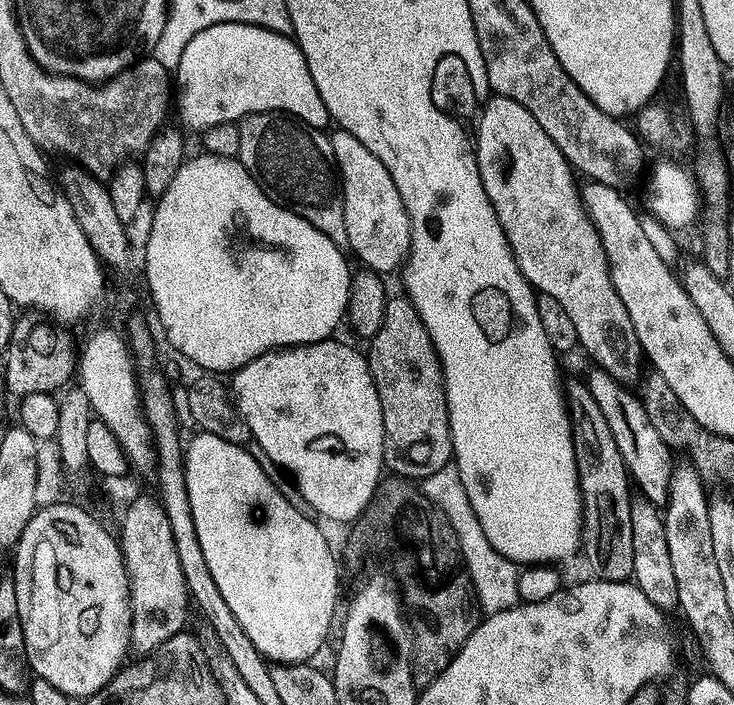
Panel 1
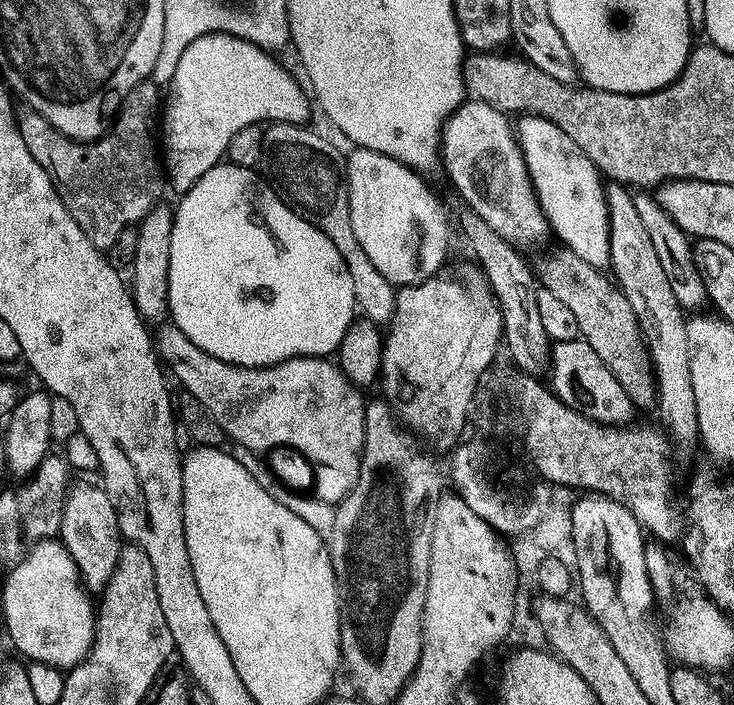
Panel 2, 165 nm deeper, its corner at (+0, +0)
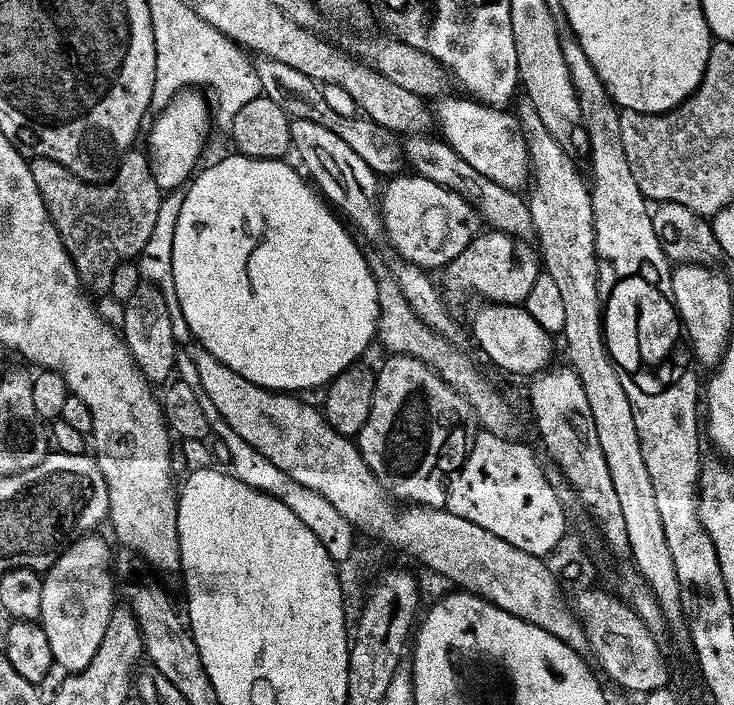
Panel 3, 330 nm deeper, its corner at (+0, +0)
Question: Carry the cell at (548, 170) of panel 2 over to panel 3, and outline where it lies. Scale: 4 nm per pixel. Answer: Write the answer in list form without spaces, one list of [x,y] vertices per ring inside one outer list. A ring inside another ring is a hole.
[[[445,94],[435,101],[436,124],[439,135],[452,149],[478,174],[498,182],[513,190],[523,189],[530,176],[530,161],[528,159],[528,145],[522,124],[500,106],[481,104],[479,100],[465,98],[463,95],[452,96]]]

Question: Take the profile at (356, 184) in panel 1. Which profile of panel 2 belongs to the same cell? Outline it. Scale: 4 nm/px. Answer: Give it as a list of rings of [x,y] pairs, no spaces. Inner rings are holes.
[[[353,147],[352,153],[346,156],[346,179],[348,182],[348,205],[350,206],[350,226],[354,226],[354,234],[358,238],[358,246],[362,246],[362,250],[366,250],[366,258],[370,258],[370,262],[374,262],[378,274],[382,274],[382,278],[386,278],[393,286],[403,286],[406,284],[417,284],[426,278],[437,275],[441,271],[440,268],[444,264],[444,255],[448,252],[448,224],[450,228],[450,220],[446,215],[445,205],[440,205],[436,201],[434,193],[428,189],[428,184],[421,173],[407,168],[402,162],[398,162],[394,158],[390,158],[386,154],[378,154],[374,150],[366,150],[365,148]]]

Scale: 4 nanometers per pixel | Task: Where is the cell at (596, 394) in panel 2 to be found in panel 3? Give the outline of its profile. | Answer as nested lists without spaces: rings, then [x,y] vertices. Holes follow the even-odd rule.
[[[480,302],[472,312],[470,336],[476,339],[477,346],[488,355],[489,362],[497,364],[504,372],[531,378],[549,367],[553,333],[538,326],[538,322],[534,322],[534,318],[530,318],[528,311],[521,305]]]

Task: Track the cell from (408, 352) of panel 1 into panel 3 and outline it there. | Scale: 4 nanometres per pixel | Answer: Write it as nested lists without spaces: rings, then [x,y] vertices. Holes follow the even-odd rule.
[[[484,230],[473,238],[443,269],[444,280],[456,292],[477,292],[480,298],[493,304],[523,305],[526,294],[530,294],[530,286],[542,274],[542,264],[537,253],[528,248],[520,252],[520,260],[516,257],[517,241],[507,232]]]

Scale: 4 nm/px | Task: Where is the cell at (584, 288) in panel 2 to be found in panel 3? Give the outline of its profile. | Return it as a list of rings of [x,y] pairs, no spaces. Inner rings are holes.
[[[420,132],[414,133],[408,141],[403,141],[402,156],[412,163],[411,171],[415,175],[442,186],[448,192],[457,192],[467,204],[473,205],[483,223],[484,220],[488,223],[485,225],[498,232],[507,232],[513,238],[533,235],[527,199],[519,191],[498,186],[498,182],[478,174],[478,170],[474,170],[474,166],[470,166],[470,162],[459,156],[439,135],[423,136]]]

